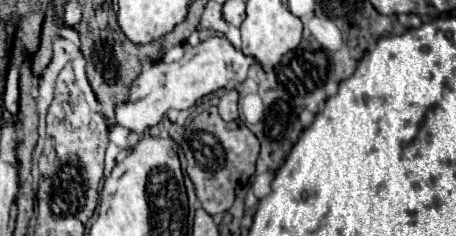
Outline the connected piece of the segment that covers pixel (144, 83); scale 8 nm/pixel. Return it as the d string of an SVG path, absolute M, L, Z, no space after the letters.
M212 36L198 46L192 46L186 50L182 60L172 64L152 64L150 68L144 68L136 82L132 82L132 90L128 96L128 102L122 102L116 106L114 120L118 126L128 128L130 132L142 134L146 128L158 124L164 114L170 108L186 110L190 108L198 98L218 90L218 88L232 88L240 82L244 82L248 68L254 64L254 58L244 56L240 50L236 50L226 38Z

